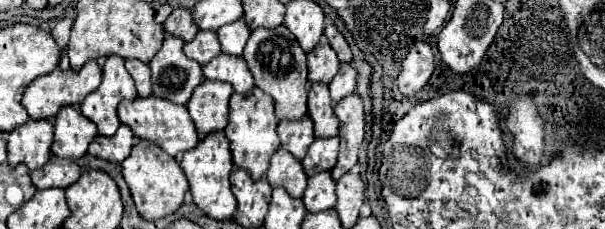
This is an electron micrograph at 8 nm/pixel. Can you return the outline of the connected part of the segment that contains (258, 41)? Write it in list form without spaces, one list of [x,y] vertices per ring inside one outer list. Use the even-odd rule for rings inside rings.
[[[279,25],[275,29],[265,27],[253,29],[243,51],[243,59],[247,61],[255,77],[255,85],[275,99],[275,111],[279,119],[301,119],[303,115],[307,115],[305,51],[285,25]]]

